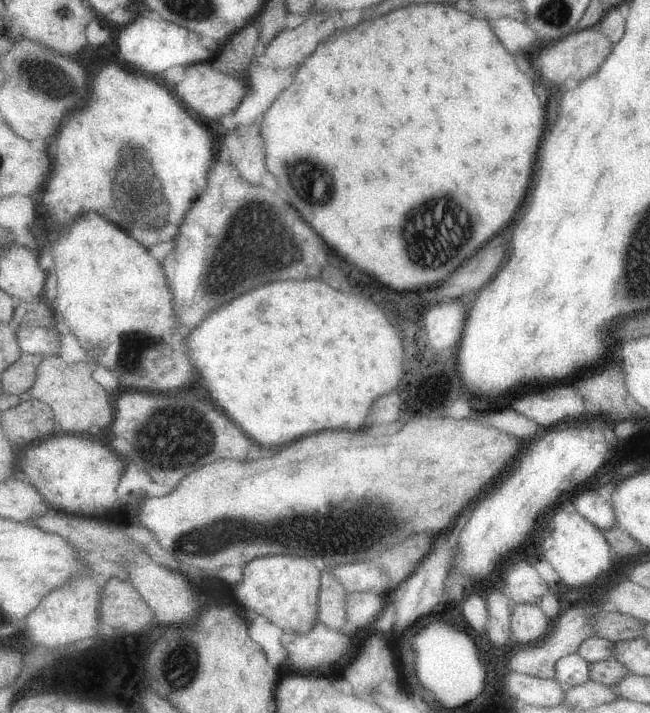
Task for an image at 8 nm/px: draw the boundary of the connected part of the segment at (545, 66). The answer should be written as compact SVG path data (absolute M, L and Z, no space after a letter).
M589 28L589 30L577 30L575 34L569 34L567 38L561 38L557 42L543 44L537 56L531 56L531 60L533 60L533 68L537 68L541 76L547 78L547 82L553 82L553 84L559 84L559 88L565 88L571 84L579 84L585 78L591 78L593 74L597 74L603 62L607 62L607 58L611 56L611 48L613 44L603 32Z

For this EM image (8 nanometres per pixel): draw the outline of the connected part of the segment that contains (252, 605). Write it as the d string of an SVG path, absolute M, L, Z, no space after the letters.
M267 556L245 566L245 580L237 586L237 598L253 616L263 616L287 632L311 632L319 622L321 606L321 570L307 558Z

